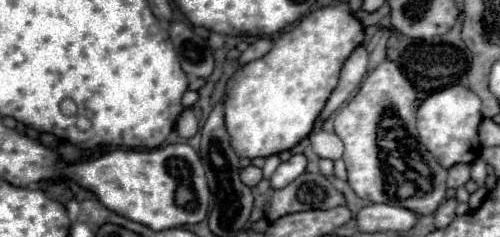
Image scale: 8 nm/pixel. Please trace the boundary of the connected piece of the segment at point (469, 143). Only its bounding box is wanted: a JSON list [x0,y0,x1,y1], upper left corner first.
[416,84,482,168]

